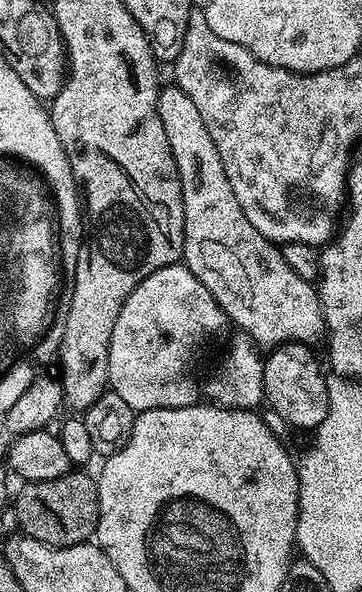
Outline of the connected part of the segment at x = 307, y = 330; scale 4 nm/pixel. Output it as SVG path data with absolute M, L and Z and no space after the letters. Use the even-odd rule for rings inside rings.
M177 85L163 86L158 93L158 112L160 125L164 125L164 137L168 137L168 145L172 149L172 157L176 161L176 169L182 186L184 201L184 245L182 259L186 267L200 277L200 281L216 297L216 301L226 311L227 320L234 323L241 334L247 335L253 343L262 349L273 349L283 343L304 343L318 345L326 334L326 322L322 316L322 303L314 283L304 281L292 269L288 269L288 261L284 261L281 250L269 239L265 239L254 223L248 221L240 201L236 201L236 193L232 193L232 185L225 172L224 161L220 161L220 153L216 149L216 141L212 141L212 133L208 133L208 125L204 125L204 117L200 117L200 109L196 109L192 97L184 93Z

